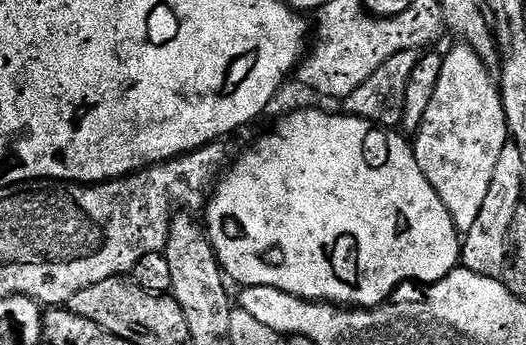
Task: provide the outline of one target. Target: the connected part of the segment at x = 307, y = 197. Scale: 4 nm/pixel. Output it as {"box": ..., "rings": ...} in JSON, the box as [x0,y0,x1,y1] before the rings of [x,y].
{"box":[204,111,462,309],"rings":[[[294,111],[291,115],[284,116],[278,123],[278,135],[266,135],[263,139],[256,140],[235,163],[233,160],[229,164],[228,170],[217,180],[213,188],[214,196],[206,207],[204,228],[222,271],[230,279],[234,278],[243,288],[271,286],[272,289],[287,291],[298,298],[345,305],[355,309],[379,307],[393,296],[390,294],[401,283],[406,283],[409,279],[419,279],[422,282],[419,284],[429,285],[444,278],[449,271],[459,266],[462,254],[460,232],[454,226],[444,201],[440,201],[436,189],[432,189],[428,177],[424,177],[414,156],[413,146],[405,139],[407,136],[397,135],[398,133],[397,130],[387,129],[345,113],[329,115],[326,111]]]}

